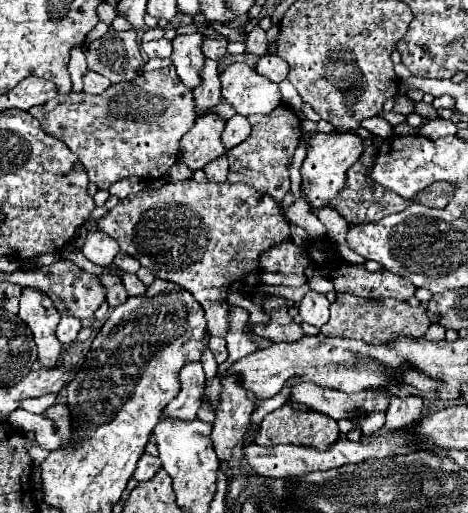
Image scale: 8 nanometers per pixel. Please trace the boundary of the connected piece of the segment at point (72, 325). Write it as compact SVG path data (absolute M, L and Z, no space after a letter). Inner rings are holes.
M63 316L61 322L59 322L59 326L57 326L57 338L59 338L59 342L63 346L69 346L75 340L75 336L77 336L79 330L81 330L81 322L77 318Z

